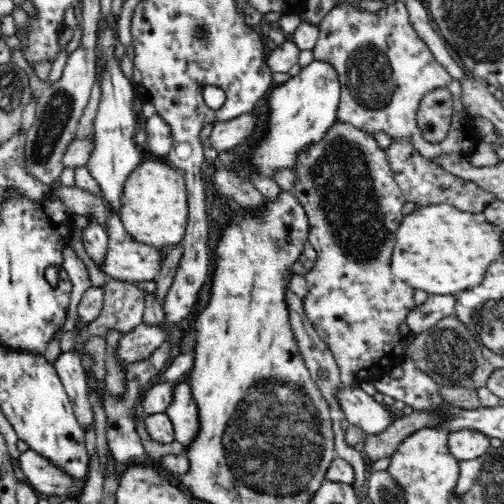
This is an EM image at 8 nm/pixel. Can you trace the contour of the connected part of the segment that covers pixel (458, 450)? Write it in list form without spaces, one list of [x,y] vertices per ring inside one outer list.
[[[468,429],[451,432],[447,438],[448,453],[452,453],[456,462],[482,456],[489,444],[490,439],[484,434]]]

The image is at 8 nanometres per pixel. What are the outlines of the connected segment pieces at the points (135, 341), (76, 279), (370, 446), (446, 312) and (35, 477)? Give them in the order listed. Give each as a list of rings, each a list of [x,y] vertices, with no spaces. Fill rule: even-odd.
[[[142,323],[134,330],[121,336],[116,348],[117,356],[124,366],[147,359],[154,354],[166,340],[167,332],[162,327]]]
[[[68,246],[63,251],[63,266],[62,268],[68,274],[72,282],[72,290],[70,291],[70,304],[68,306],[68,318],[60,328],[60,334],[72,332],[75,321],[78,318],[78,304],[81,302],[83,294],[91,288],[90,278],[86,266],[79,260],[77,254]]]
[[[412,411],[406,417],[397,415],[388,428],[384,428],[378,434],[367,434],[362,455],[368,464],[382,458],[390,458],[398,445],[418,429],[426,429],[429,425],[434,426],[434,415]]]
[[[429,294],[427,300],[416,305],[405,318],[411,333],[415,335],[426,332],[443,318],[454,315],[455,296],[450,294]]]
[[[30,449],[20,453],[16,458],[19,475],[32,488],[55,498],[62,494],[78,494],[81,484],[65,476],[58,467]]]

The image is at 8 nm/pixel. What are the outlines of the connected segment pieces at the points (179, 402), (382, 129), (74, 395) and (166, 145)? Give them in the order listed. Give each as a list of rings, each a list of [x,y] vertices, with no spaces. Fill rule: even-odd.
[[[189,383],[175,384],[172,390],[172,402],[166,408],[165,413],[172,421],[175,441],[183,447],[188,446],[192,438],[196,436],[199,424],[198,407]]]
[[[396,1],[393,5],[375,13],[364,13],[350,5],[336,5],[320,22],[318,38],[312,52],[314,61],[328,63],[338,73],[340,100],[336,121],[348,123],[348,125],[372,136],[375,136],[376,133],[386,133],[392,140],[408,141],[412,148],[430,161],[436,161],[440,157],[449,157],[450,155],[463,157],[464,146],[462,146],[462,142],[468,134],[474,134],[475,131],[475,127],[472,125],[473,115],[464,108],[460,82],[454,79],[436,60],[429,46],[414,30],[404,2]],[[436,89],[446,89],[452,95],[453,116],[449,135],[442,142],[432,144],[424,140],[422,133],[420,133],[417,125],[417,112],[420,102],[426,94]]]
[[[76,350],[62,351],[53,365],[70,397],[74,414],[80,426],[87,431],[92,426],[94,417],[92,416],[90,400],[88,400],[88,390],[86,390],[88,384],[83,367],[84,355],[83,352]]]
[[[158,113],[143,122],[146,132],[144,147],[146,155],[156,159],[165,159],[173,145],[170,125],[166,124]]]

